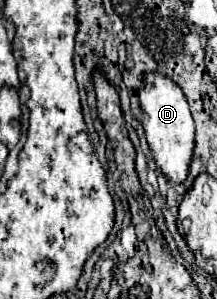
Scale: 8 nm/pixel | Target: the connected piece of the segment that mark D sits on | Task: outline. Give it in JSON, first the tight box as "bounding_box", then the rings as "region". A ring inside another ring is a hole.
{"bounding_box":[138,70,194,182],"region":[[[150,70],[142,76],[142,88],[138,98],[140,98],[142,112],[146,114],[144,134],[160,172],[168,176],[172,182],[186,180],[188,166],[192,160],[192,150],[194,150],[194,120],[190,116],[188,102],[186,96],[182,94],[182,88],[172,78],[158,74],[158,70]]]}

